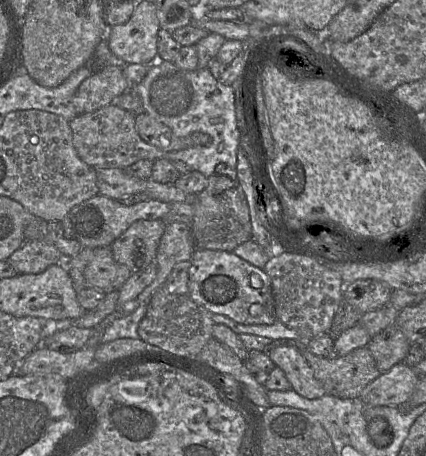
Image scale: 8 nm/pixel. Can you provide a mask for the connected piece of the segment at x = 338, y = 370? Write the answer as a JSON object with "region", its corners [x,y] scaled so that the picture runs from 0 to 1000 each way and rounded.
{"region":[[[702,737],[702,743],[690,748],[692,757],[688,759],[704,768],[723,798],[735,809],[742,831],[756,842],[770,866],[803,875],[843,873],[852,853],[894,820],[862,761],[845,761],[803,783],[775,787],[770,783],[751,783],[730,774],[721,765],[721,750],[728,746],[709,746]]]}

